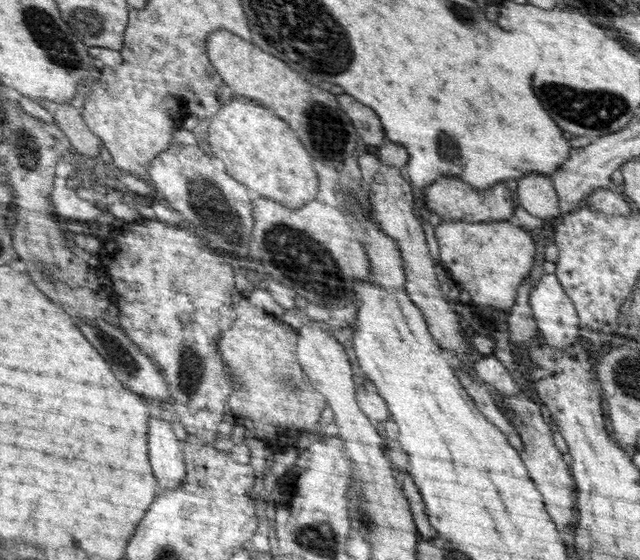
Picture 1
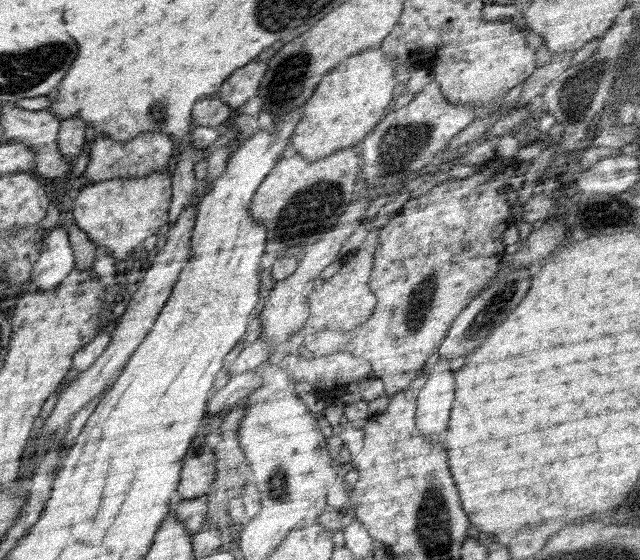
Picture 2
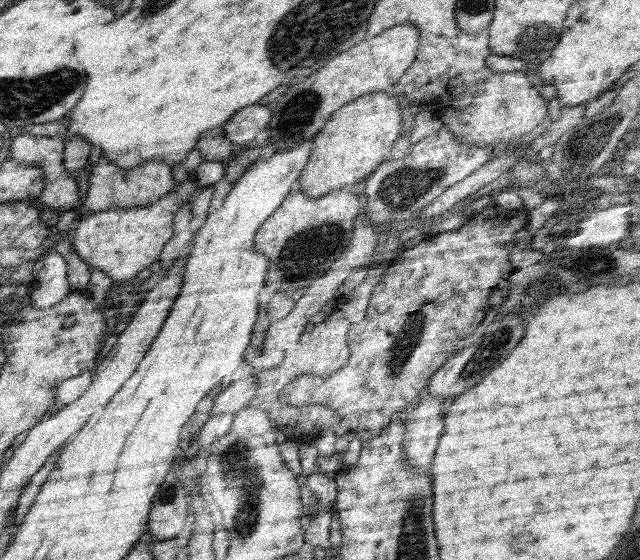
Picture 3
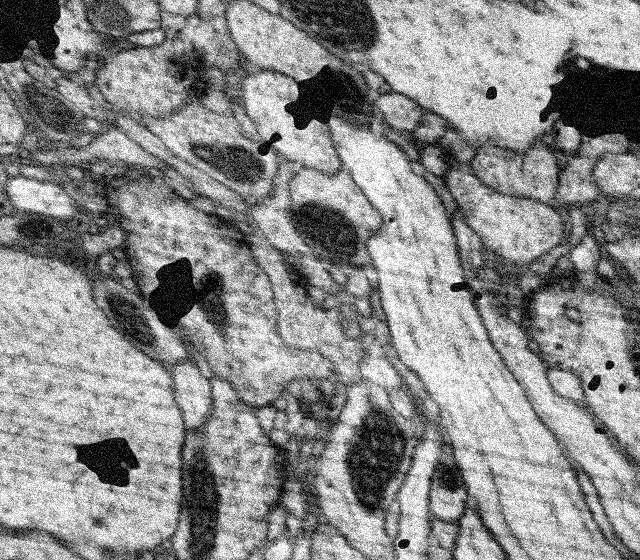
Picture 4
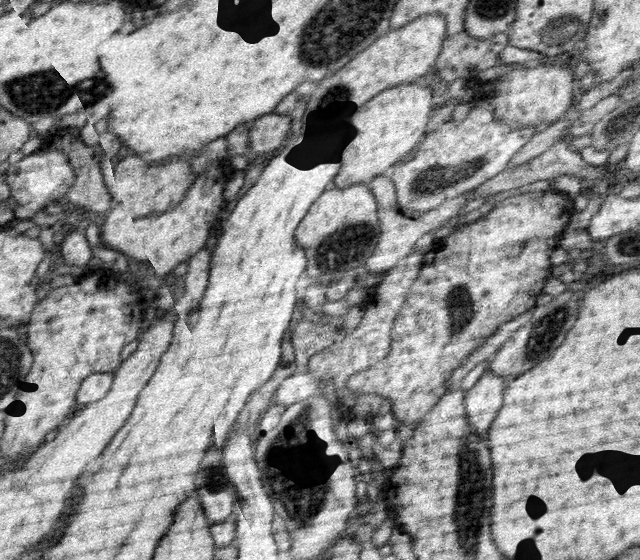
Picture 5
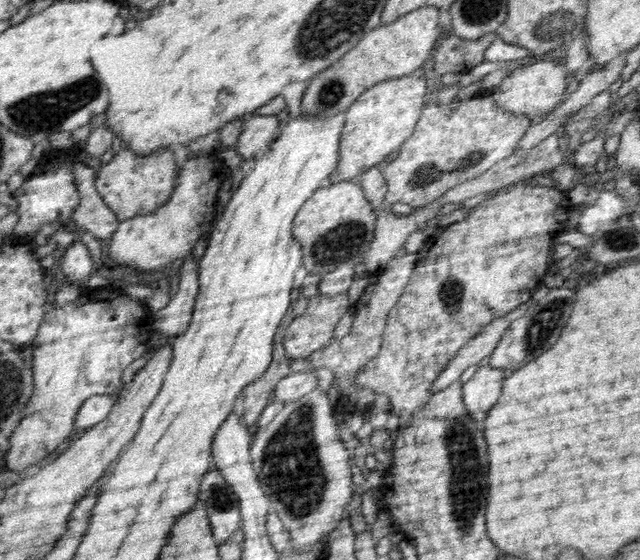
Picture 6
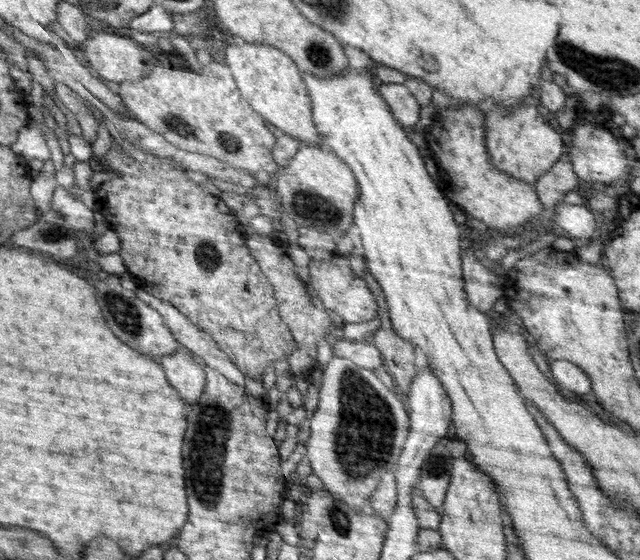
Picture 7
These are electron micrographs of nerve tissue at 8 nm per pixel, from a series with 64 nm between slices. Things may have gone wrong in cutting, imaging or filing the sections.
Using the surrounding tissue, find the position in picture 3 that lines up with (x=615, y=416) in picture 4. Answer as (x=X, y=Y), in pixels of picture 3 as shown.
(x=19, y=420)

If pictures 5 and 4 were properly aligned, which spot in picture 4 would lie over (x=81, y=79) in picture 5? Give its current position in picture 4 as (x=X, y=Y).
(x=588, y=57)

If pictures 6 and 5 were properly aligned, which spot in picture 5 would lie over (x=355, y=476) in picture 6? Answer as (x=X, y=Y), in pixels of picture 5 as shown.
(x=360, y=476)

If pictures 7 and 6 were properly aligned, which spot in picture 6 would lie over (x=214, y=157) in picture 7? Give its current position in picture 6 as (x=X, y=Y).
(x=441, y=186)

